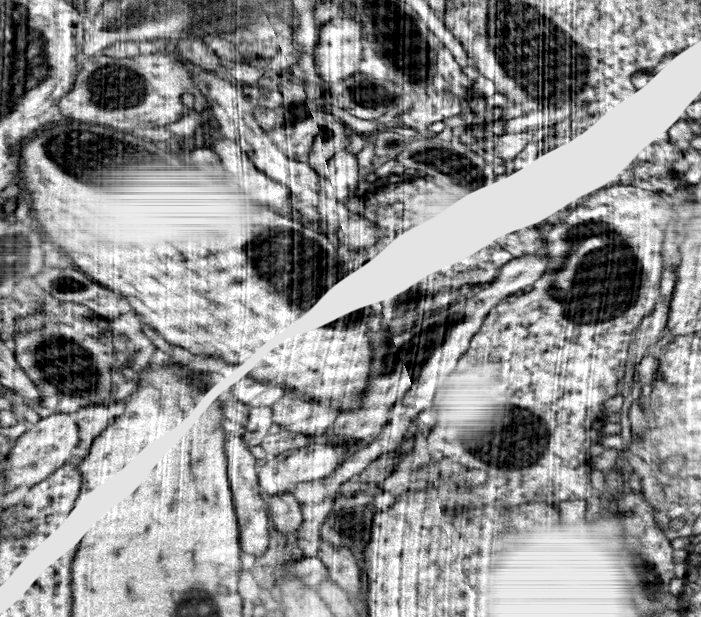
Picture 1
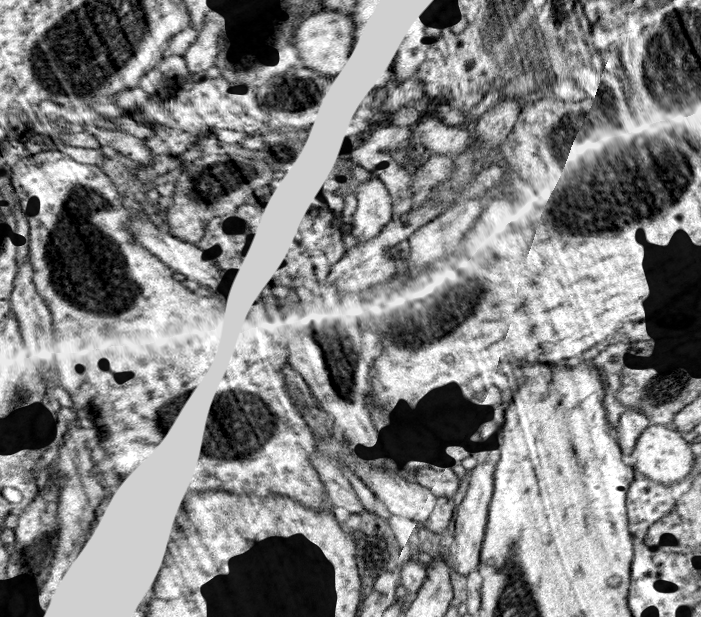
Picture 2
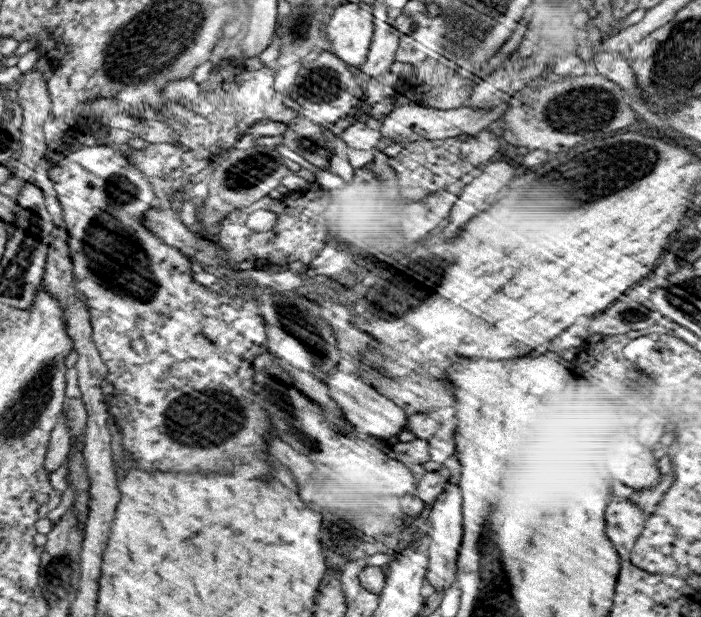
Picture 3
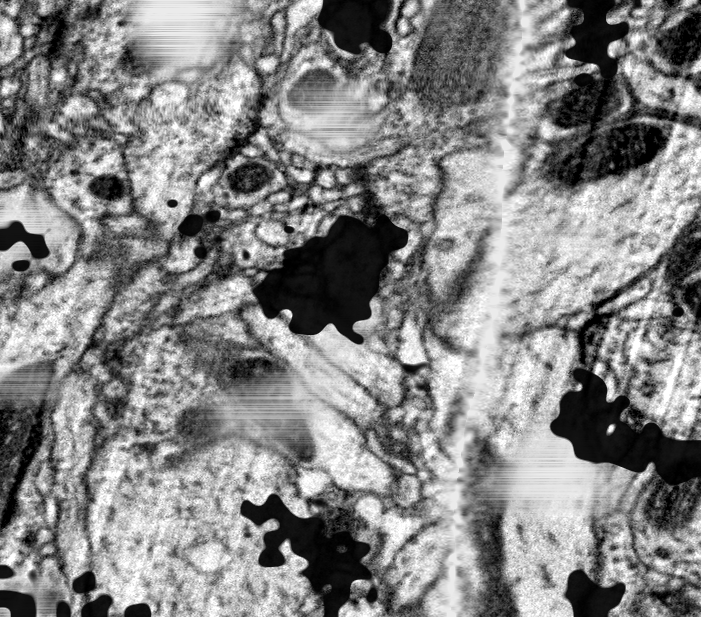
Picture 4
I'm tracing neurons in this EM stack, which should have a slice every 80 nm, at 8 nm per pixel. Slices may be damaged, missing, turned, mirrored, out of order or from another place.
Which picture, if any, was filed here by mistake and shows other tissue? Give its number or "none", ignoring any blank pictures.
none

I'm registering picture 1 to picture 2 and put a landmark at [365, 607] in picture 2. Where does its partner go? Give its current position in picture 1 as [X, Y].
[360, 572]

